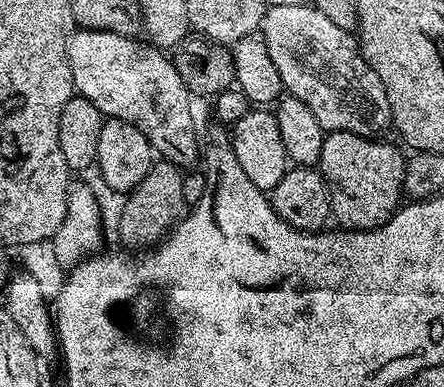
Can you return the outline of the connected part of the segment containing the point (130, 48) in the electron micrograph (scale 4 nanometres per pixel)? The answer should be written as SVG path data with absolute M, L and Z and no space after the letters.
M78 28L69 36L67 59L74 90L95 103L102 118L123 119L131 127L139 127L158 158L178 167L193 167L196 161L198 164L199 145L197 149L193 109L189 106L191 94L162 50L137 37Z

